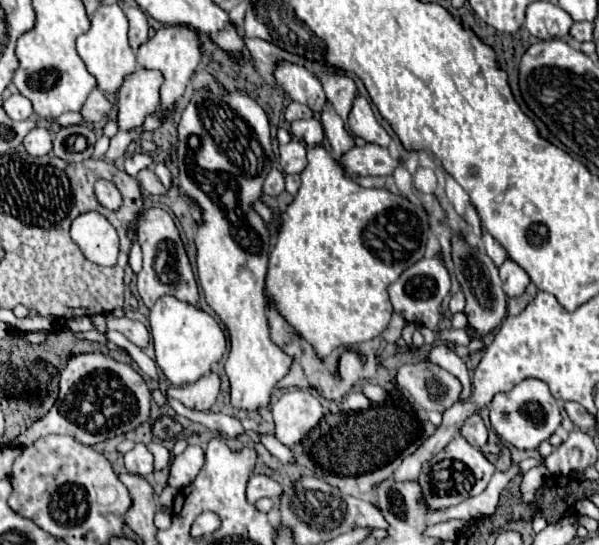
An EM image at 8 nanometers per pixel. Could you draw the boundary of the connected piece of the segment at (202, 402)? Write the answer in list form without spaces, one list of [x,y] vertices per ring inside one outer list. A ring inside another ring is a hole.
[[[209,373],[201,377],[197,383],[185,385],[185,387],[171,387],[169,397],[181,401],[185,407],[195,411],[209,411],[219,395],[219,375]]]

